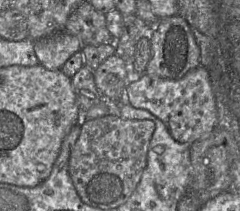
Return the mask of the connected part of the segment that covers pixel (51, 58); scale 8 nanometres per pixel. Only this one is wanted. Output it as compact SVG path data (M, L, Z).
M66 31L34 41L34 52L39 65L48 70L60 70L74 53L81 51L82 47L79 38Z

